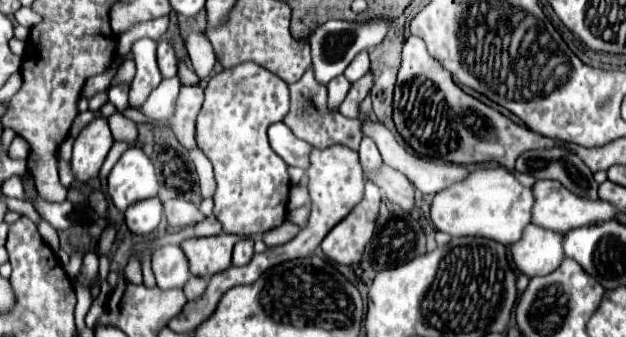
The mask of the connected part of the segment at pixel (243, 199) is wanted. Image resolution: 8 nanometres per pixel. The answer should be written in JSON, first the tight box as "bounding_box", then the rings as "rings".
{"bounding_box":[195,64,291,238],"rings":[[[241,64],[231,70],[223,70],[215,74],[207,88],[205,88],[205,102],[197,116],[195,126],[195,140],[197,146],[205,152],[211,160],[215,170],[215,218],[221,222],[225,234],[237,234],[243,238],[251,238],[263,234],[271,228],[277,228],[287,216],[287,202],[291,190],[291,178],[287,174],[287,164],[271,150],[267,140],[267,128],[275,122],[281,122],[283,116],[289,112],[289,90],[287,84],[271,74],[269,70],[257,64]]]}

